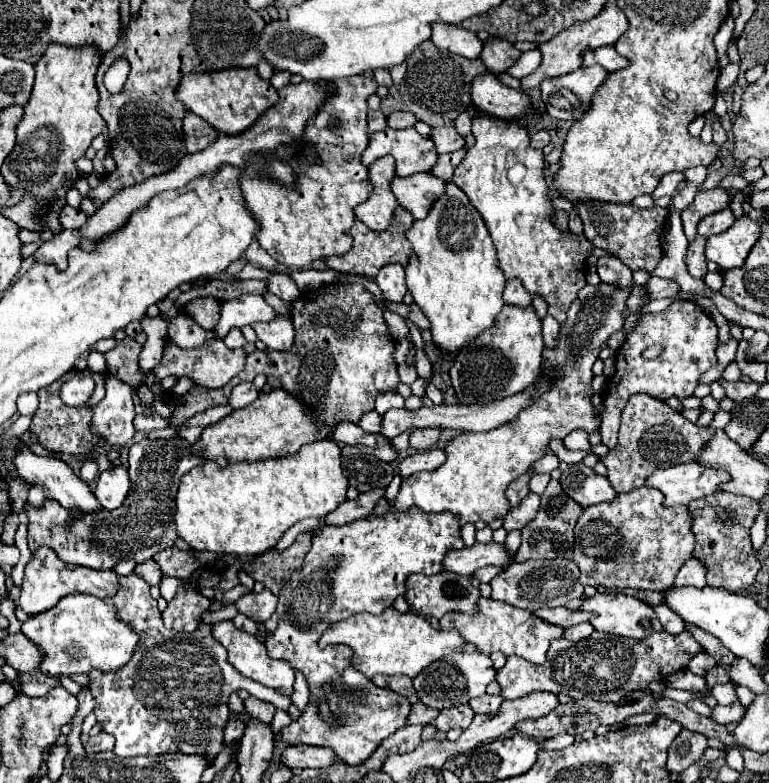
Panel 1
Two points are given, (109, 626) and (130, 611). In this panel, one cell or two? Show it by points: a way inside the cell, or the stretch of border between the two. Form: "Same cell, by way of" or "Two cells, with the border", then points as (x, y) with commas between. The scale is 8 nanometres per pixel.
Two cells, with the border (130, 660), (134, 654), (135, 646), (138, 646), (138, 634), (129, 624), (116, 617), (115, 607), (110, 601)

